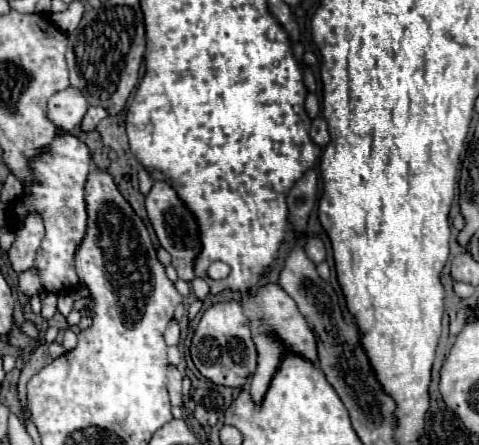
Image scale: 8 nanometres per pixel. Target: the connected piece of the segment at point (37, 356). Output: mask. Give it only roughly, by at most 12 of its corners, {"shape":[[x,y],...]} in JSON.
{"shape":[[43,343],[35,349],[19,377],[19,399],[27,411],[25,385],[49,361],[65,353],[59,343]]}

